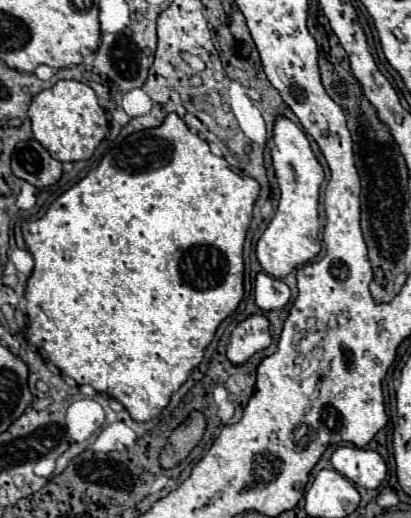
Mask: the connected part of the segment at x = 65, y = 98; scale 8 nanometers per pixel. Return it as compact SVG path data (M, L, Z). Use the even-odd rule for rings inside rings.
M58 81L54 87L40 91L28 109L34 137L48 149L56 161L90 159L94 149L108 133L106 113L98 103L96 93L80 81Z

